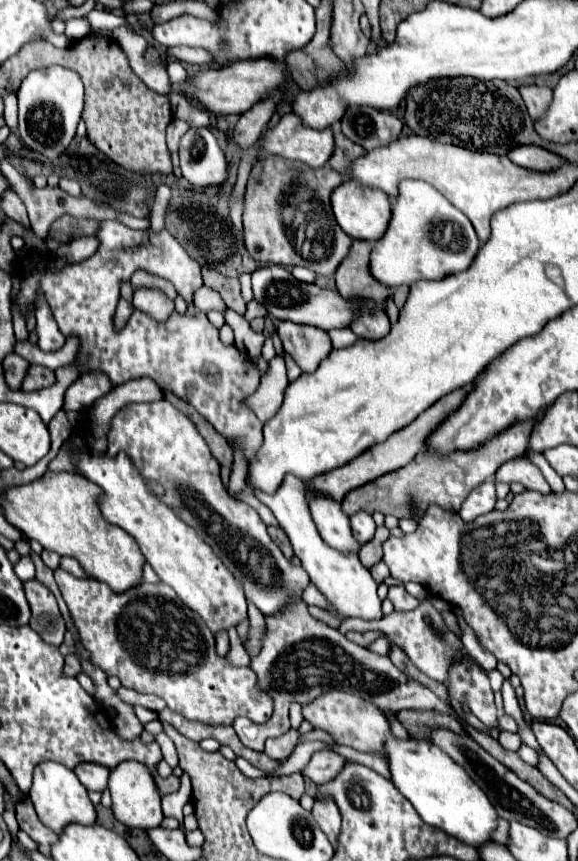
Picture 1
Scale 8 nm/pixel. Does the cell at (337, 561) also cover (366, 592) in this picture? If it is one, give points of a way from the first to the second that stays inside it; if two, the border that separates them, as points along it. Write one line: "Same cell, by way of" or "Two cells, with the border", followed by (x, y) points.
Same cell, by way of (352, 577)

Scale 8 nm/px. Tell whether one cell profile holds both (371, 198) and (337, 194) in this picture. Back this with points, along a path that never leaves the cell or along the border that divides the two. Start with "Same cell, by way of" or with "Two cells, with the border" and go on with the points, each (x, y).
Same cell, by way of (352, 202)

